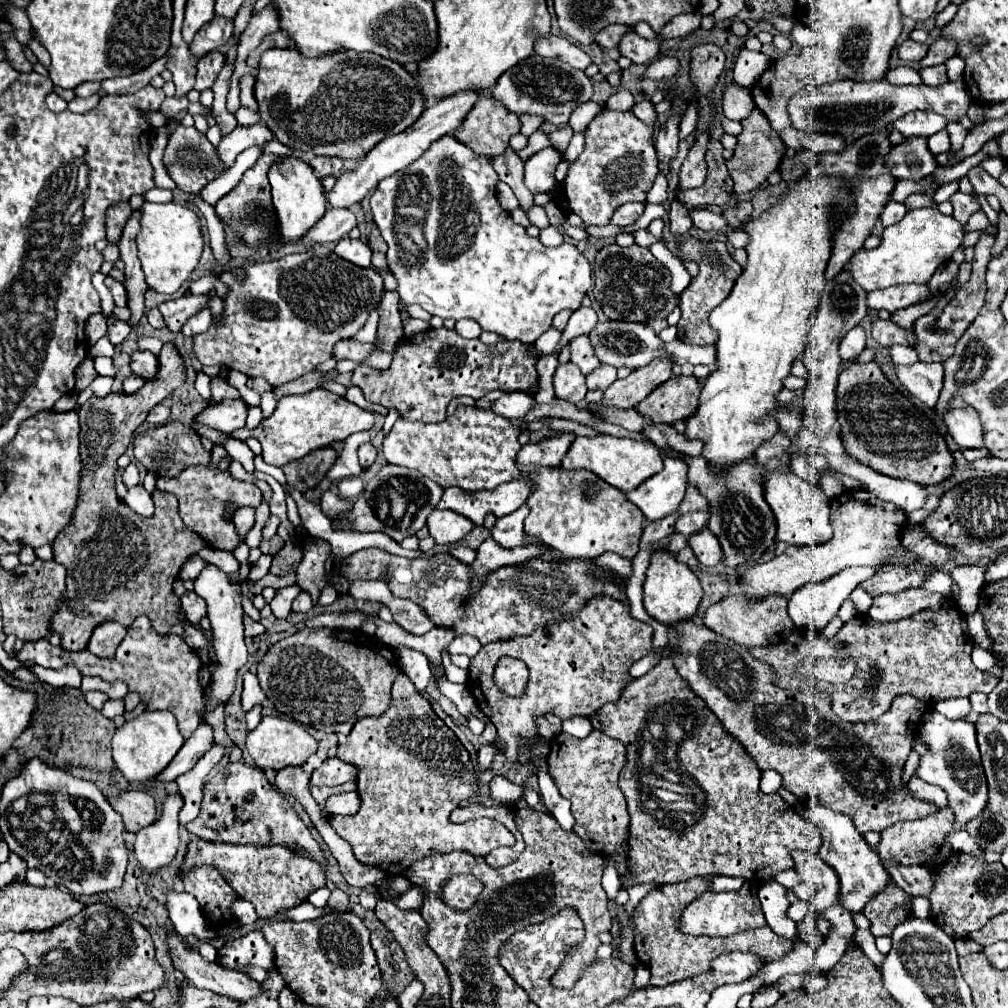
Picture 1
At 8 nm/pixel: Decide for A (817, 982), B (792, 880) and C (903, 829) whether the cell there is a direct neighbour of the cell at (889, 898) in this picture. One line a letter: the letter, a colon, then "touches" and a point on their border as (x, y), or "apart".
A: apart
B: apart
C: apart

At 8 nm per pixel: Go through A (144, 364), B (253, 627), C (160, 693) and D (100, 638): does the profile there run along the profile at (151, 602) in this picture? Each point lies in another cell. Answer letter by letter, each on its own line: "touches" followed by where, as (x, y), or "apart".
A: touches (157, 370)
B: apart
C: touches (150, 624)
D: touches (102, 622)

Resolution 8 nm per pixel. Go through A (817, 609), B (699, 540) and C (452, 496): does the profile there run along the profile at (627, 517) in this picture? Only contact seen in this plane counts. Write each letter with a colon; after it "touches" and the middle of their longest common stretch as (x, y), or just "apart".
A: apart
B: apart
C: touches (532, 487)

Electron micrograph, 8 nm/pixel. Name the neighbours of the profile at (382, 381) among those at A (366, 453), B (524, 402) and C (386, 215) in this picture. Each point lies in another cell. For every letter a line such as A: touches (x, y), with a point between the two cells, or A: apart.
A: apart
B: touches (513, 391)
C: touches (515, 340)

